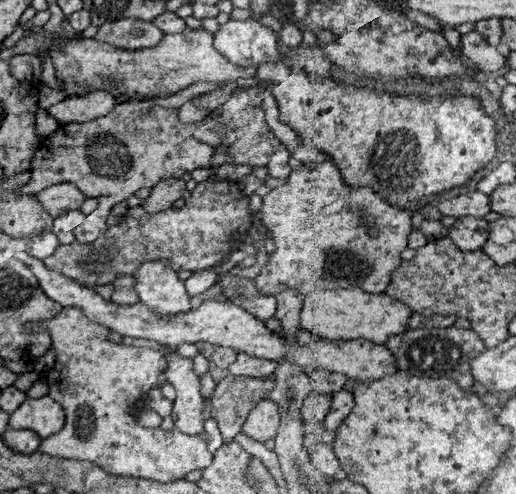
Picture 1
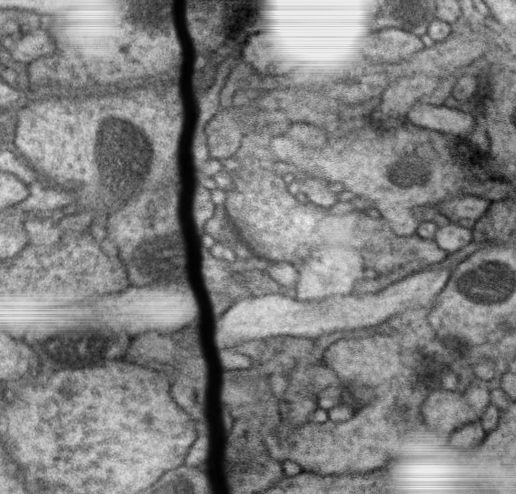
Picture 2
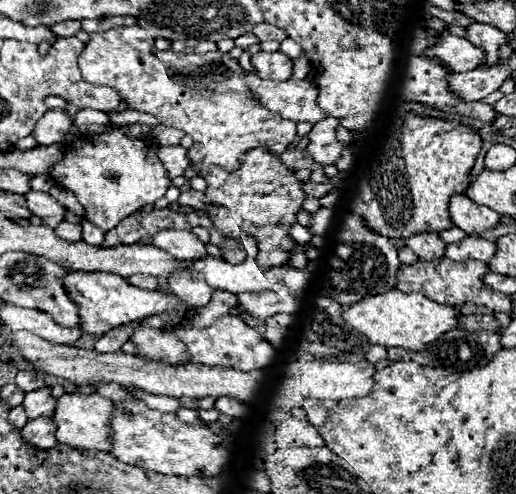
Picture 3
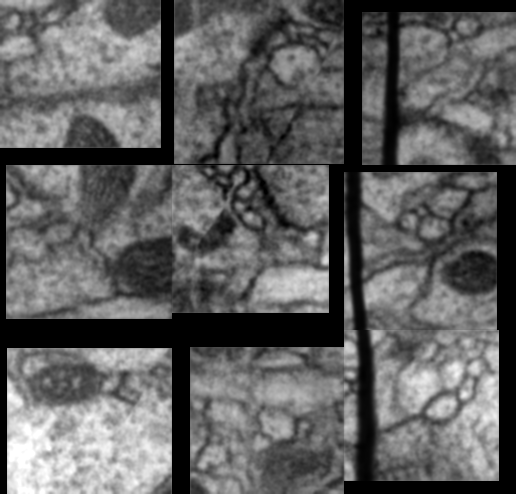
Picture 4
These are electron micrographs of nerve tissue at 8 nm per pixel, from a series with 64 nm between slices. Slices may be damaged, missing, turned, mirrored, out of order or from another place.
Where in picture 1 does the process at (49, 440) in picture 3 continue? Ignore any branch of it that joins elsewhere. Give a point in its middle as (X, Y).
(26, 441)

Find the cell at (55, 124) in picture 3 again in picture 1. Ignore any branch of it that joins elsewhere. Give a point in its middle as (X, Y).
(93, 105)

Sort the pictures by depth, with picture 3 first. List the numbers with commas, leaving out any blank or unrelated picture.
3, 4, 2, 1

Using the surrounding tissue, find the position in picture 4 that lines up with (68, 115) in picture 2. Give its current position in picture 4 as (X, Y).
(42, 114)

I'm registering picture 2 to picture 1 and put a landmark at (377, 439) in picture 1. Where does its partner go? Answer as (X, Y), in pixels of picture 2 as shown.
(145, 429)

